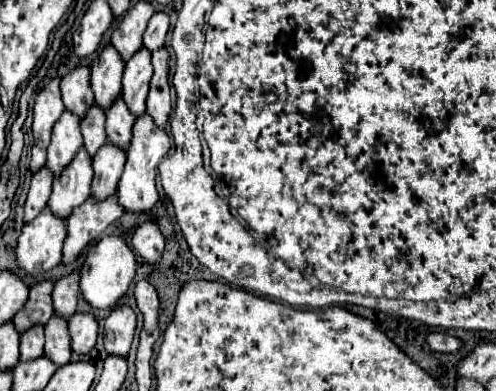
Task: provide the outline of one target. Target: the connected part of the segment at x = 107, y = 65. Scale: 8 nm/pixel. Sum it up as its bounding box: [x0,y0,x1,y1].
[91,47,125,111]

